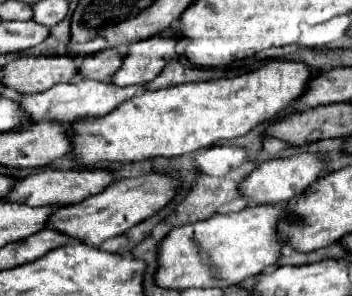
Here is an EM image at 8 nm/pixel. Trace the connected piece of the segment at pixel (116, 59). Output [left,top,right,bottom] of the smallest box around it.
[76,50,122,82]

